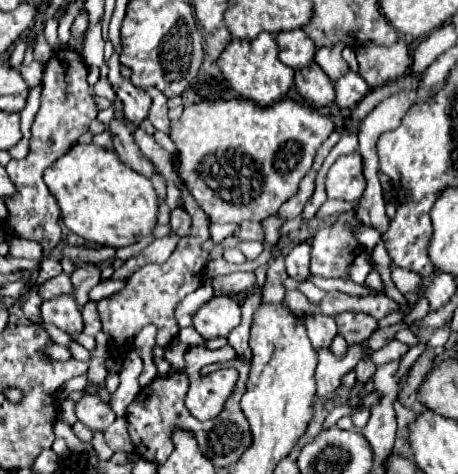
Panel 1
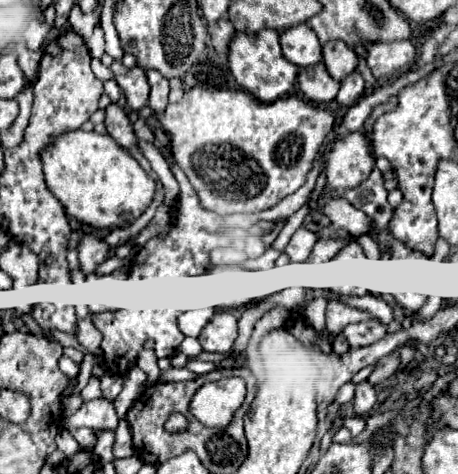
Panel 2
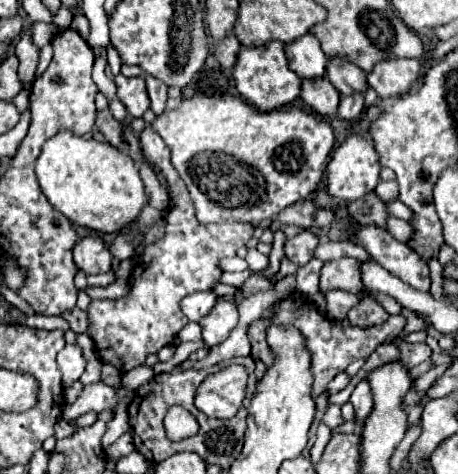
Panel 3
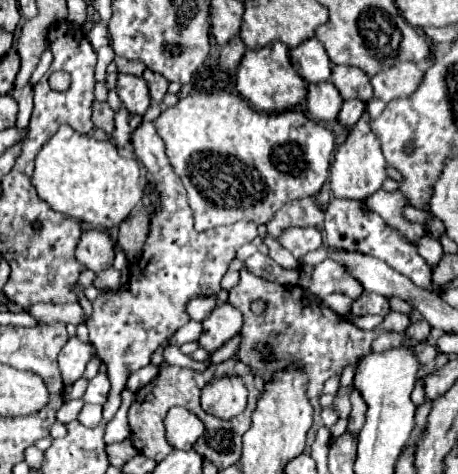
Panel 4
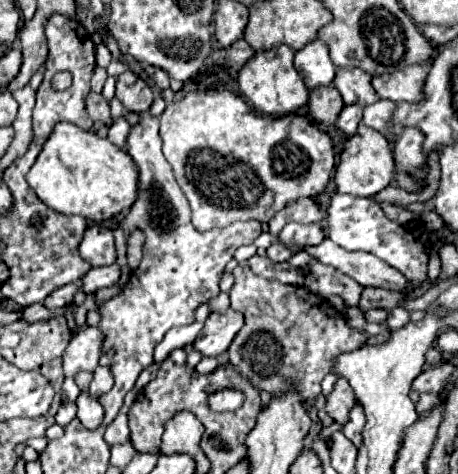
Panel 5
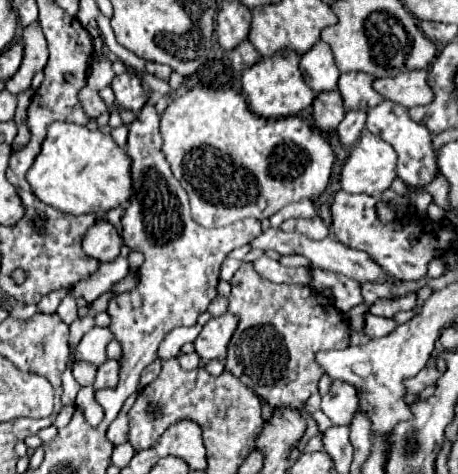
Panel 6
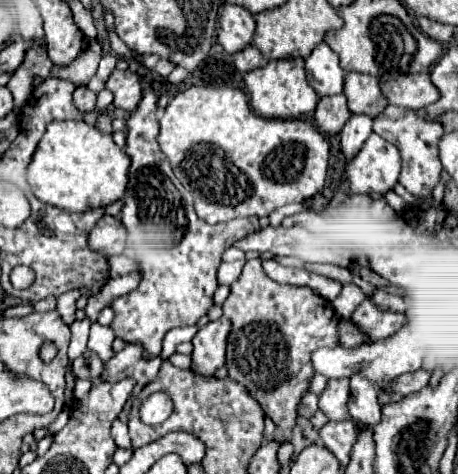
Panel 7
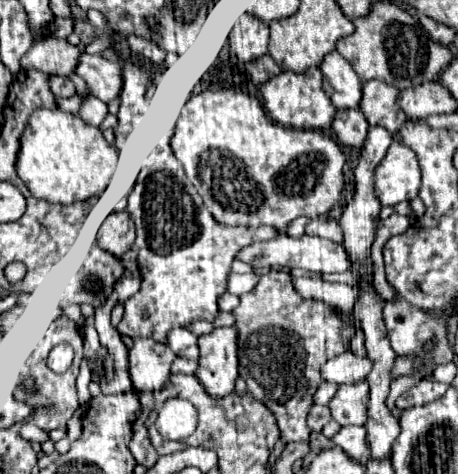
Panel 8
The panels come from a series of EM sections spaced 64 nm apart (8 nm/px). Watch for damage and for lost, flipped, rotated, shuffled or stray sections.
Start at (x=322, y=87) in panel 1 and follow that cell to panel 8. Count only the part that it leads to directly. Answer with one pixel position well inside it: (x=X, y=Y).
(x=351, y=126)

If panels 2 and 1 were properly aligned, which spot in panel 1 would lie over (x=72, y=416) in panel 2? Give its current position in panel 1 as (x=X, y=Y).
(x=72, y=405)

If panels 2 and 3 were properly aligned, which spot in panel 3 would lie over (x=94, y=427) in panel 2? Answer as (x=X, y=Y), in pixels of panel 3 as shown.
(x=94, y=418)

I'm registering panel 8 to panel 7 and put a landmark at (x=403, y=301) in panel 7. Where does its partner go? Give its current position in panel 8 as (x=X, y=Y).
(x=418, y=310)

